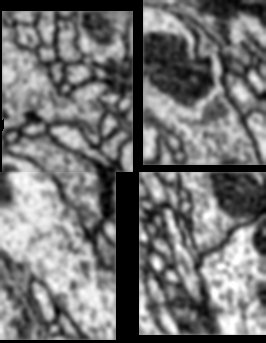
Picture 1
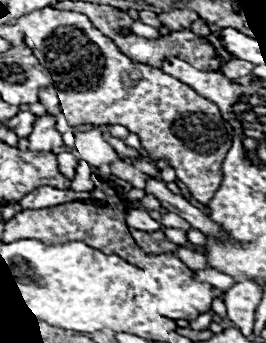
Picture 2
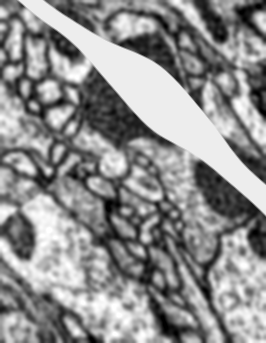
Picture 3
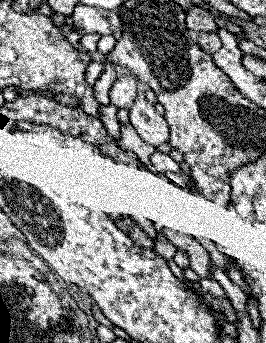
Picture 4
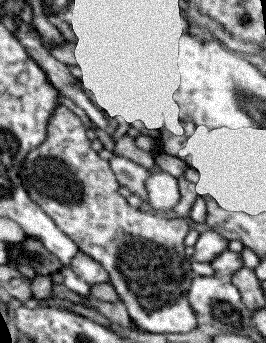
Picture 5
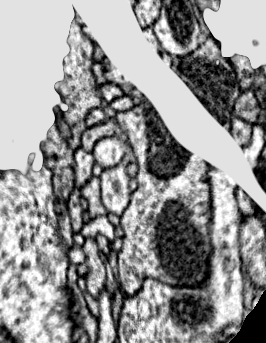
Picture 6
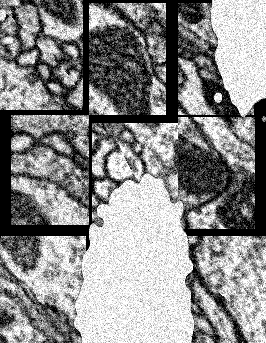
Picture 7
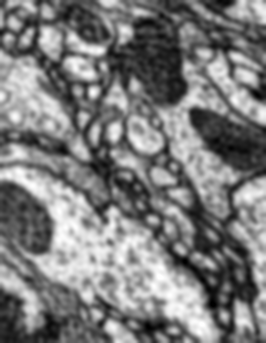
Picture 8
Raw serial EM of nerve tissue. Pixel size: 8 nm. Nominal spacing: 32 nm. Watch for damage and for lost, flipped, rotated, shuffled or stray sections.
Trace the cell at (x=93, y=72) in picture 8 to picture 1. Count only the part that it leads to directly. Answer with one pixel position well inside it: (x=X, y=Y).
(x=78, y=74)

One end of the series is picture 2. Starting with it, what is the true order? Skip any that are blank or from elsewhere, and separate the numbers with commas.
2, 1, 5, 3, 7, 6, 4, 8

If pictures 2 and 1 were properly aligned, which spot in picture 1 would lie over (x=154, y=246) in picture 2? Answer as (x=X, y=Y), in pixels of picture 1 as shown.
(x=108, y=262)

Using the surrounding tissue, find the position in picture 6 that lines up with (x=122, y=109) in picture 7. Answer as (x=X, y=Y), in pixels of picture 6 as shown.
(x=152, y=158)

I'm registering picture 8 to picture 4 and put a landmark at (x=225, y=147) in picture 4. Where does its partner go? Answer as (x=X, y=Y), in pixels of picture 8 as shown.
(x=220, y=165)

